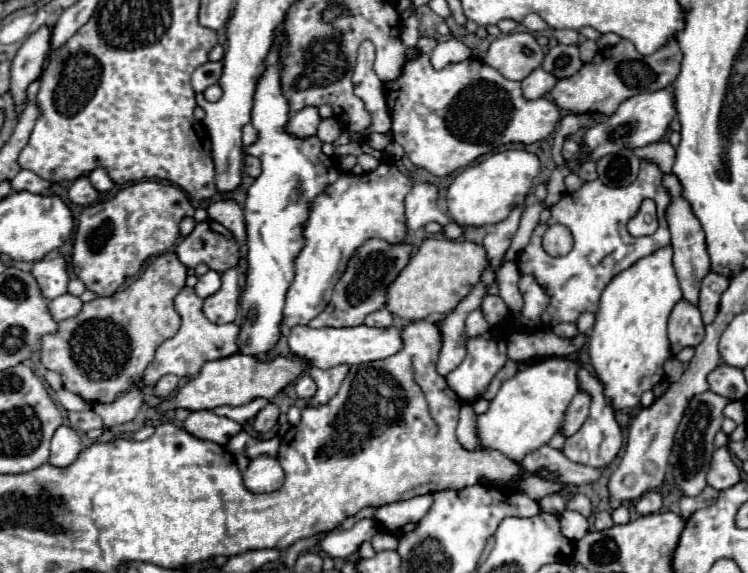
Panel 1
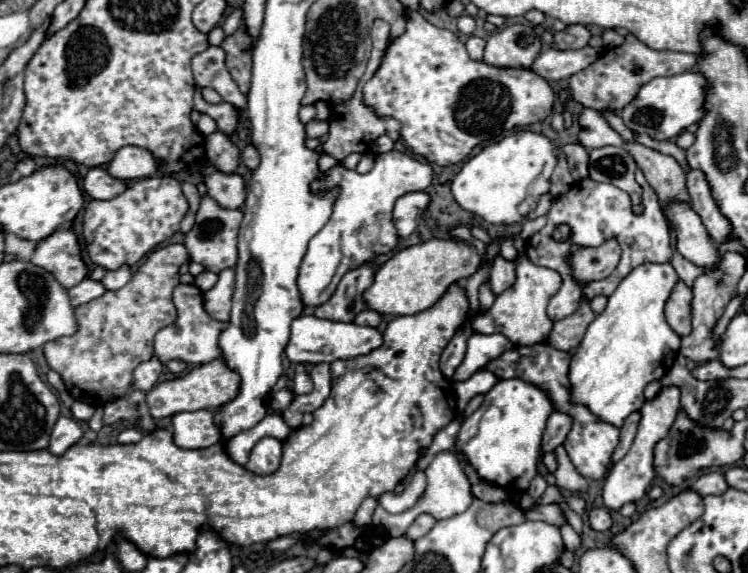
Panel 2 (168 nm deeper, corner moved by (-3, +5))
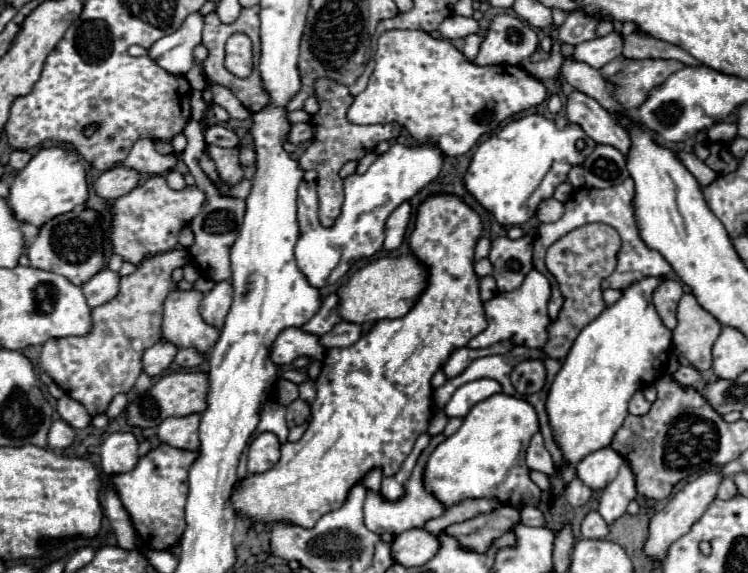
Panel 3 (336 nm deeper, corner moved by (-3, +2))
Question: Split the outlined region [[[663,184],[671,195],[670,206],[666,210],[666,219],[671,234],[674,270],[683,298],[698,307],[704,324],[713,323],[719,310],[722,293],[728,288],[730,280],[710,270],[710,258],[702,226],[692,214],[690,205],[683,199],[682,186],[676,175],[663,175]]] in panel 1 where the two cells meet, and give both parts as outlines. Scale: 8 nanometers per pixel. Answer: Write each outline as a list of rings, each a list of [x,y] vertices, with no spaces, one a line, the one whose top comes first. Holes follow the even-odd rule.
[[[674,174],[663,175],[663,184],[667,192],[670,192],[671,202],[666,210],[667,224],[671,234],[671,248],[673,248],[673,265],[683,298],[690,304],[698,306],[700,286],[702,279],[710,270],[710,258],[705,243],[705,235],[702,226],[694,214],[690,205],[683,199],[682,186]]]
[[[709,271],[706,277],[702,279],[697,307],[704,324],[714,322],[719,310],[722,293],[726,291],[729,284],[729,279],[718,275],[718,273],[713,273],[713,271]]]

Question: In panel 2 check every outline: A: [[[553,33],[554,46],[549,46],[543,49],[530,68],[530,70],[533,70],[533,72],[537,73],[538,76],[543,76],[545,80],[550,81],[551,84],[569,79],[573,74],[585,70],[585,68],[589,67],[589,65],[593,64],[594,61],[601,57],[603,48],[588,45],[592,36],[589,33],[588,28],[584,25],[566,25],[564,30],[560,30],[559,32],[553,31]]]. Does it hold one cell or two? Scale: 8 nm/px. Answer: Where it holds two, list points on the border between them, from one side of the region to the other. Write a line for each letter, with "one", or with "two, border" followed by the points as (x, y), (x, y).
A: two, border (588, 45), (567, 50), (561, 50), (554, 46)

